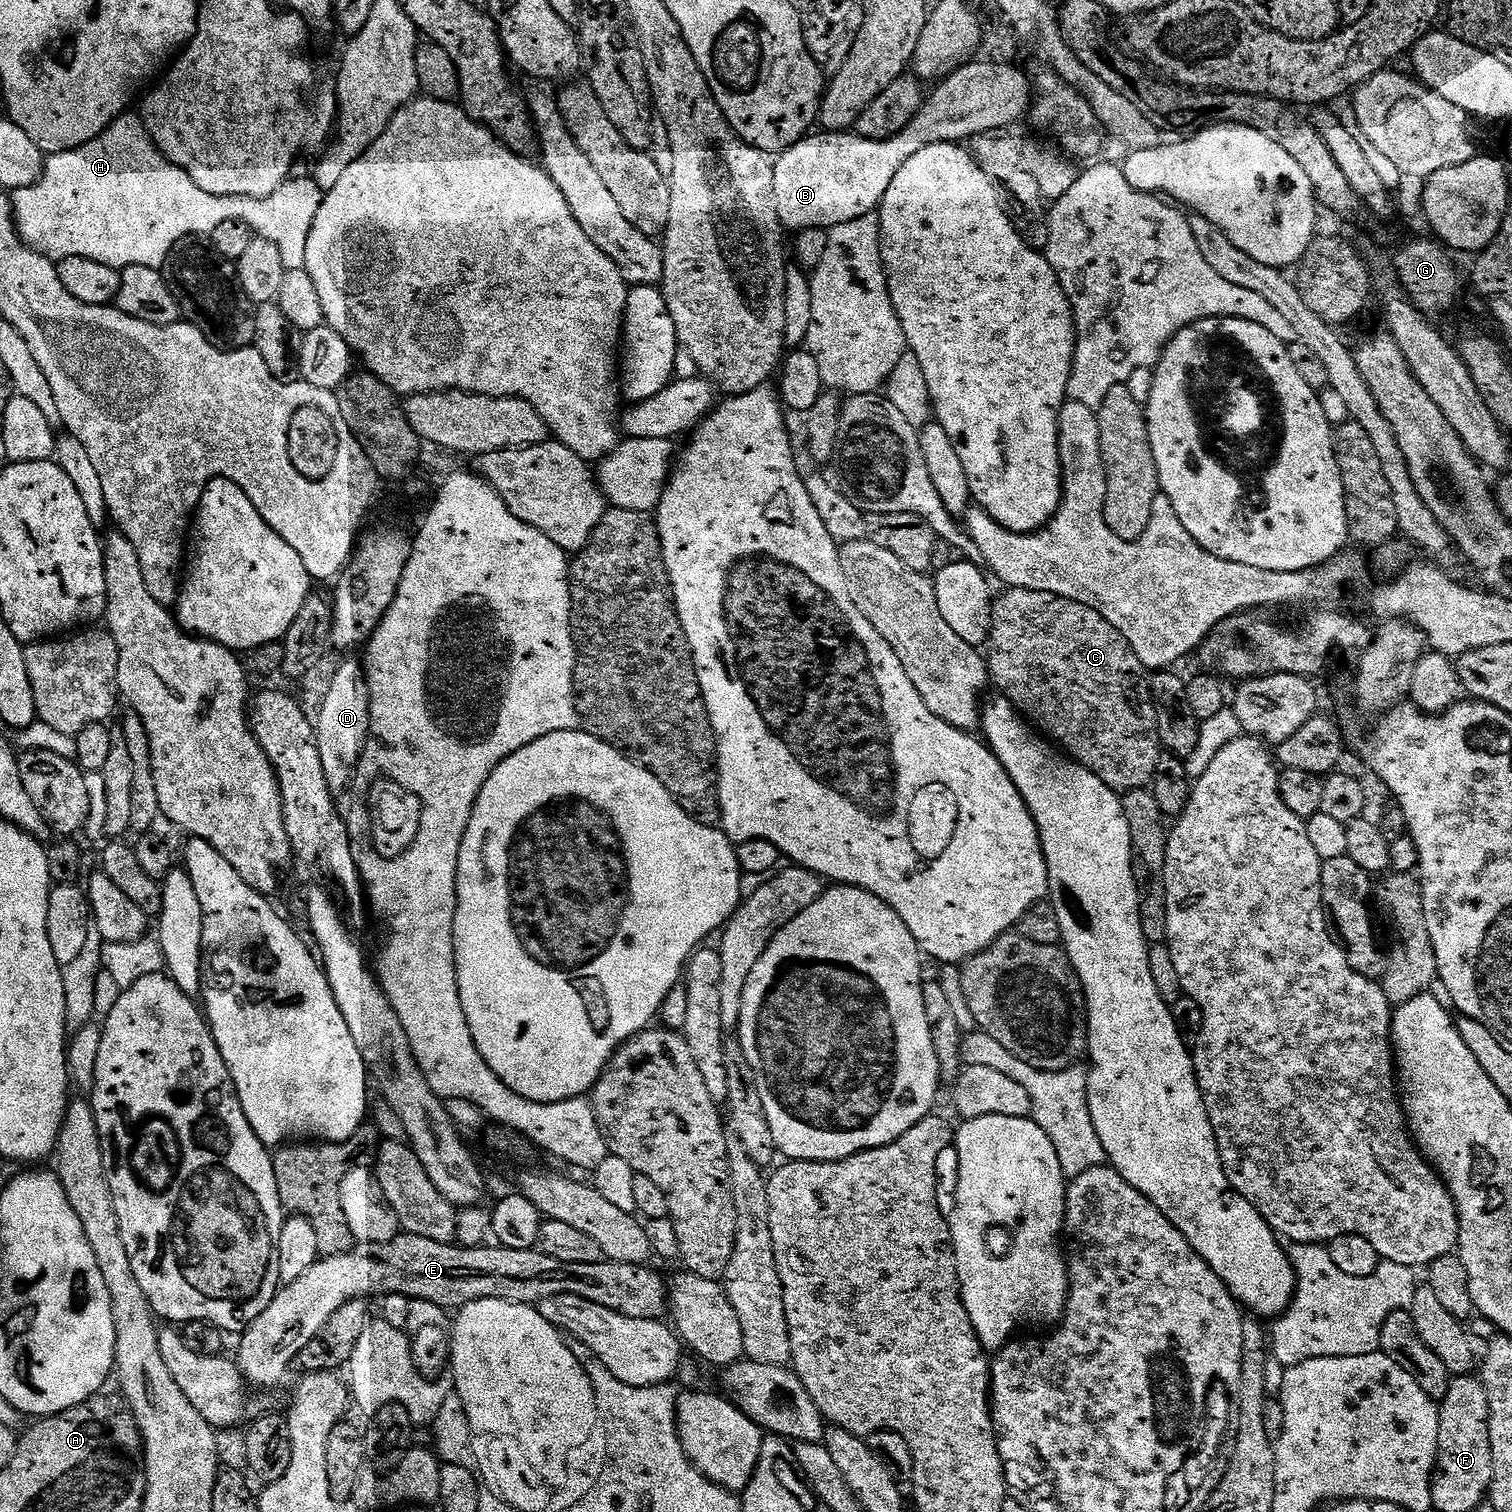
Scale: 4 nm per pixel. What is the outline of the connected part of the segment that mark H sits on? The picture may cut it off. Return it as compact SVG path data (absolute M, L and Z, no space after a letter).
M125 114L115 120L98 139L86 142L80 148L51 153L44 163L44 174L38 178L38 182L34 182L25 188L15 189L14 219L16 229L20 232L25 244L35 252L41 252L43 256L49 256L50 259L57 262L75 256L78 258L94 258L94 262L103 262L106 266L123 270L130 266L150 266L151 268L163 269L170 250L179 240L187 236L207 237L221 222L227 222L228 219L234 218L238 222L246 222L246 226L250 226L256 236L274 242L278 246L278 250L281 251L282 262L288 270L302 270L306 266L306 242L310 238L310 226L314 226L314 218L318 218L318 206L322 206L324 193L316 185L315 179L290 178L282 186L278 186L278 190L274 190L274 194L270 194L265 200L262 198L246 198L245 196L211 196L206 194L206 190L194 186L194 178L190 178L190 174L186 174L186 170L174 166L160 153L139 115Z

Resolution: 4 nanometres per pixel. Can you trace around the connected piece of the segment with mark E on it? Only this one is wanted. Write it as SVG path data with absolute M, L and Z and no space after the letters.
M401 1234L395 1236L390 1242L385 1244L362 1244L357 1243L355 1248L349 1252L343 1252L337 1256L324 1256L316 1261L314 1266L310 1266L310 1270L306 1270L306 1274L302 1274L302 1278L298 1278L298 1282L290 1282L283 1285L277 1291L276 1296L270 1302L270 1306L266 1306L266 1310L262 1310L262 1314L258 1314L258 1318L254 1318L254 1322L245 1328L240 1340L240 1356L238 1355L238 1363L240 1365L240 1374L244 1377L249 1385L257 1384L260 1388L272 1388L284 1375L287 1374L288 1368L293 1367L295 1358L301 1350L311 1341L317 1339L323 1333L326 1322L330 1322L330 1318L334 1318L334 1314L338 1310L342 1310L342 1306L346 1306L348 1300L357 1298L383 1298L386 1296L406 1296L412 1300L425 1300L426 1302L434 1302L434 1306L442 1306L449 1310L459 1310L465 1308L470 1302L475 1300L498 1300L504 1299L506 1302L528 1304L538 1306L546 1298L554 1298L558 1294L566 1294L567 1296L577 1296L578 1298L586 1298L590 1302L598 1302L598 1306L606 1306L606 1310L614 1310L618 1314L626 1314L626 1318L646 1318L647 1320L664 1320L670 1312L670 1288L658 1273L652 1269L652 1266L642 1264L619 1264L613 1260L600 1259L593 1264L586 1262L558 1262L558 1258L550 1258L546 1253L539 1250L527 1248L526 1250L510 1250L503 1246L495 1246L496 1248L488 1248L489 1246L481 1246L477 1248L464 1248L460 1244L453 1242L451 1244L443 1244L442 1242L430 1242L430 1238L418 1238Z

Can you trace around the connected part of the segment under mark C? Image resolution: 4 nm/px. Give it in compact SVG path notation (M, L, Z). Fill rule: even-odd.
M1008 588L1004 593L995 597L992 605L992 629L988 635L986 645L986 659L988 670L993 681L1000 683L1003 699L1008 700L1015 706L1017 712L1025 720L1031 722L1053 745L1066 750L1067 755L1082 765L1086 770L1090 770L1106 786L1110 786L1112 791L1117 794L1133 792L1136 788L1148 788L1153 783L1155 768L1158 766L1162 753L1160 735L1158 734L1158 722L1156 721L1156 711L1152 701L1152 691L1148 681L1150 672L1145 668L1138 654L1126 642L1126 638L1102 614L1097 608L1082 606L1082 602L1074 602L1070 598L1062 598L1058 594L1050 594L1042 590L1030 590L1029 588Z

